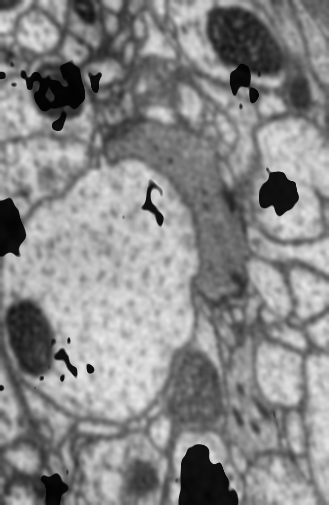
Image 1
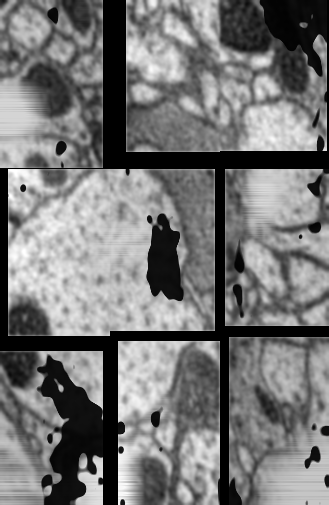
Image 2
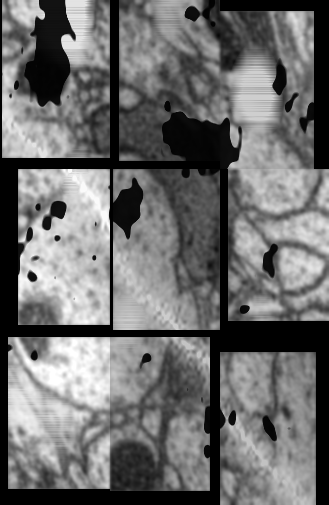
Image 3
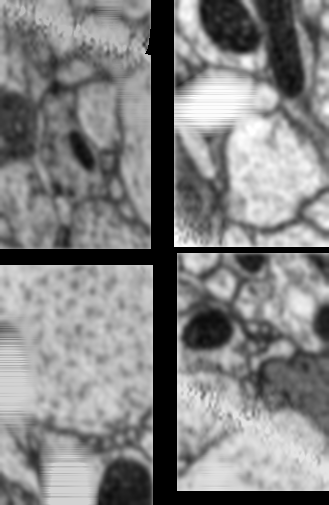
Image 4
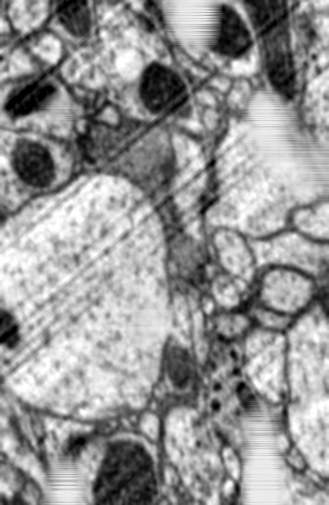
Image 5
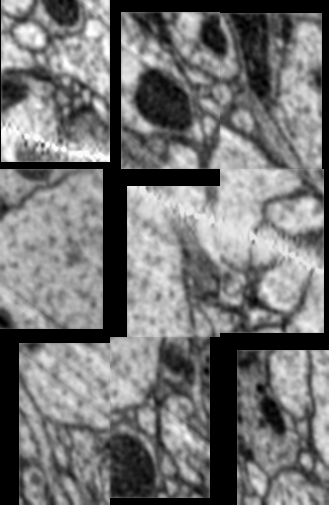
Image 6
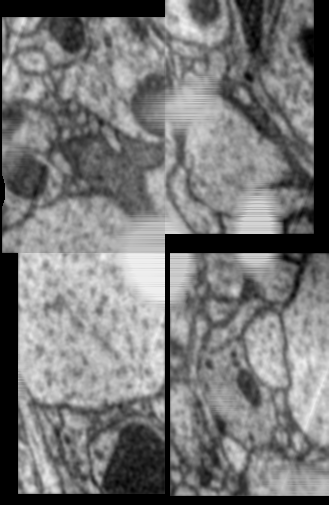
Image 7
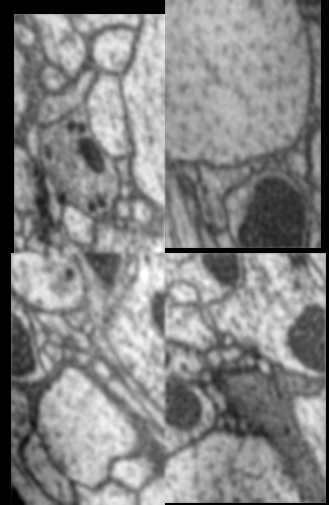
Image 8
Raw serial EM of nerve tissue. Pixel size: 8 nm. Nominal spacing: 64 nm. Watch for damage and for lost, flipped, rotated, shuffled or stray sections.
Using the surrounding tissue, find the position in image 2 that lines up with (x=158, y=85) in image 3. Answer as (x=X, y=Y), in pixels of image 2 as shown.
(x=171, y=82)

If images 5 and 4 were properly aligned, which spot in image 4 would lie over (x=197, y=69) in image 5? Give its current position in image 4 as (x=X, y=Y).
(x=198, y=59)

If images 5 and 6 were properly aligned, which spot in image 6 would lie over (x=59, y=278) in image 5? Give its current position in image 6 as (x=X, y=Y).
(x=62, y=274)

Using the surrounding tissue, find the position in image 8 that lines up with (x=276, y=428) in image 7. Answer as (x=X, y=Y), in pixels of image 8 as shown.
(x=120, y=198)

